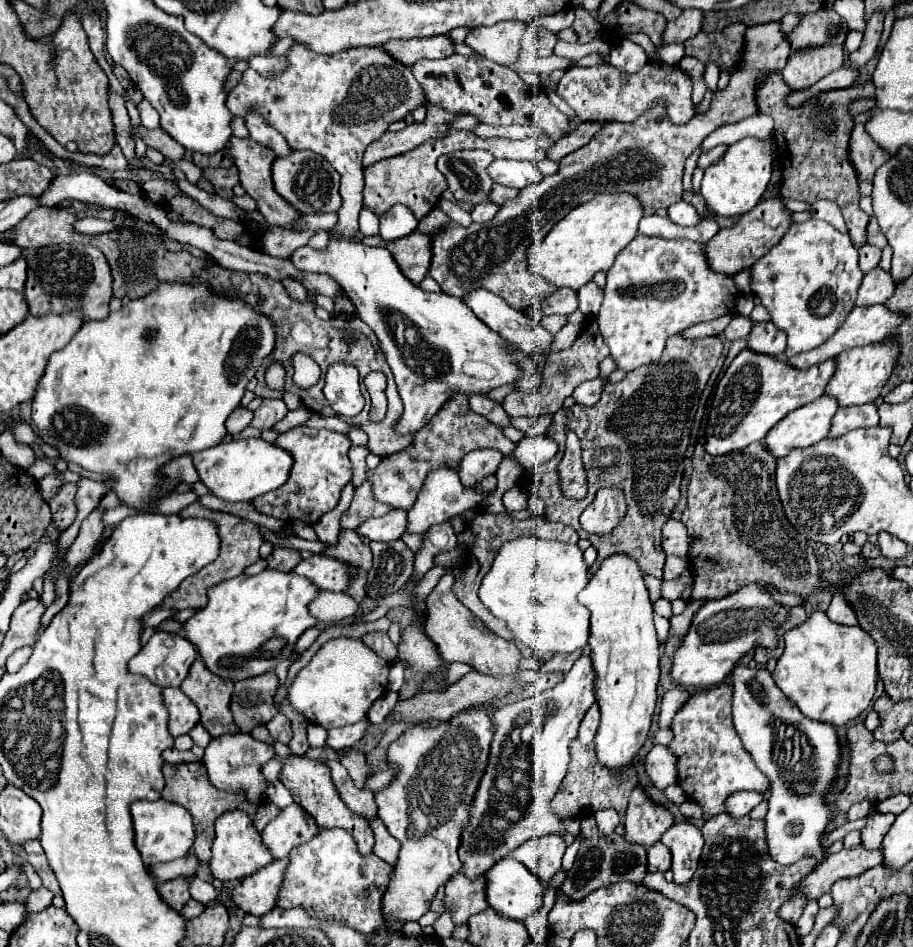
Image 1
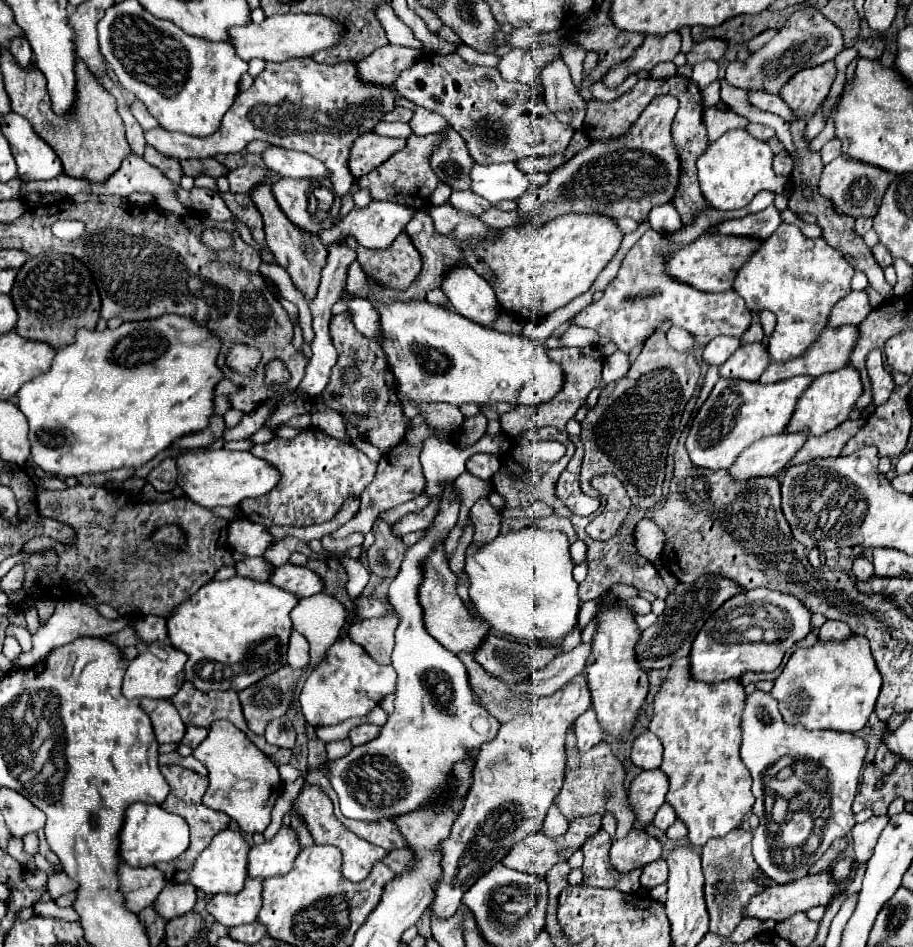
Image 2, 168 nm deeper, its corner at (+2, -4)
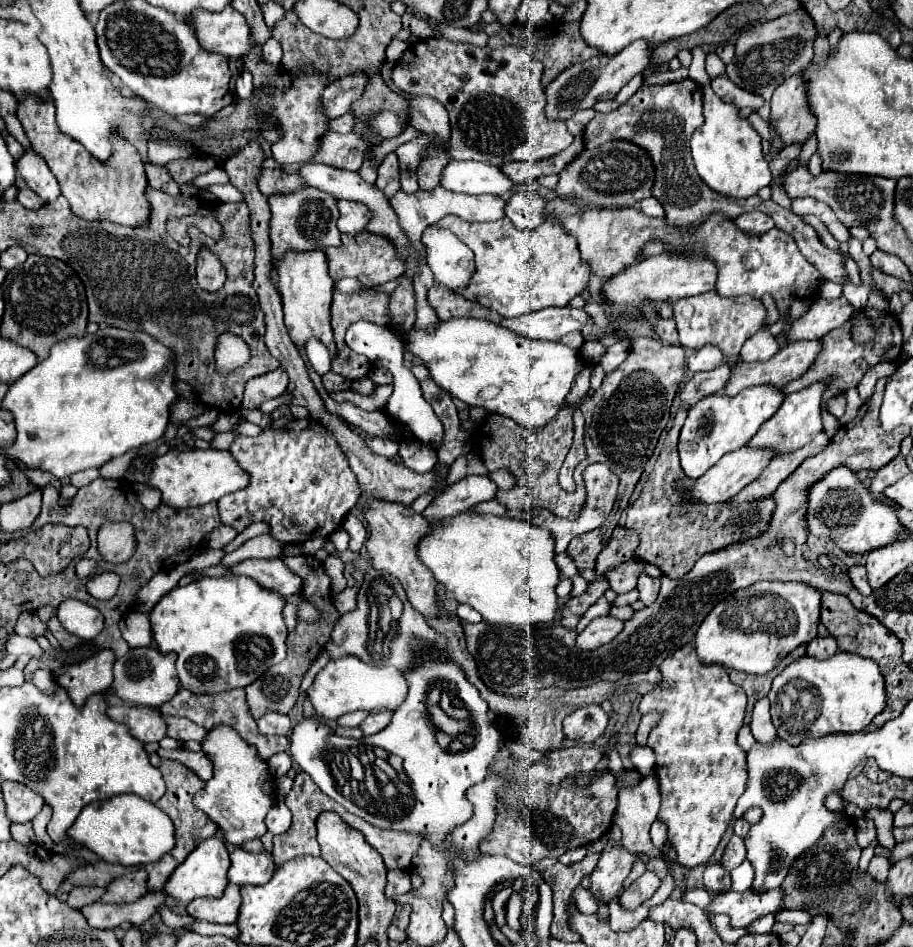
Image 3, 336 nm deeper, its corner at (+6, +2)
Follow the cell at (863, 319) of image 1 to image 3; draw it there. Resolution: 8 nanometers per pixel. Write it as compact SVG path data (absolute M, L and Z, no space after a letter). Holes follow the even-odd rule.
M805 340L805 342L795 342L795 344L783 346L773 358L769 358L765 362L749 362L749 364L739 362L735 368L731 368L731 376L723 386L723 394L735 396L749 386L761 386L761 384L769 384L773 388L783 388L791 380L797 380L799 376L803 376L819 352L821 352L821 340L809 340L809 342Z

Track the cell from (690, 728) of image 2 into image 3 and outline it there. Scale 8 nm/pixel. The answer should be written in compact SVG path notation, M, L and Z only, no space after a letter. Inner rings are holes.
M687 644L675 650L659 666L663 682L641 698L639 712L649 714L653 710L663 712L661 722L649 734L649 748L655 752L655 774L659 780L661 808L657 820L667 824L669 840L677 852L677 864L683 868L697 868L709 862L713 856L723 832L731 824L731 816L739 796L745 792L747 784L747 760L743 750L737 746L737 732L743 726L747 696L743 688L729 680L729 674L723 666L703 666L695 654L695 646Z

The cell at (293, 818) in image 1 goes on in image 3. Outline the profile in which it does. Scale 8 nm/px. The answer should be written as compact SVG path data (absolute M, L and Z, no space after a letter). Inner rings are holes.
M235 848L231 852L231 868L227 874L229 884L235 886L245 886L245 884L265 884L271 874L275 872L275 864L273 864L273 856L267 852L261 854L251 854L243 848Z

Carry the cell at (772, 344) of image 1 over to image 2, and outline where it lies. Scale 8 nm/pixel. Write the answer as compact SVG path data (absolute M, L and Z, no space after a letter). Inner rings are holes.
M753 342L741 346L735 356L731 356L721 366L723 378L741 378L741 380L759 380L763 368L771 364L771 356L767 352L765 342Z

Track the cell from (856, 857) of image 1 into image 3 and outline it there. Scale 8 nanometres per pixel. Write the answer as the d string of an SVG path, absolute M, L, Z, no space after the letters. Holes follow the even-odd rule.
M781 888L769 890L769 892L733 892L729 890L727 894L717 894L711 898L711 904L705 908L707 918L711 914L727 914L731 918L731 928L743 928L755 918L761 918L765 914L777 914L781 908L783 892Z

